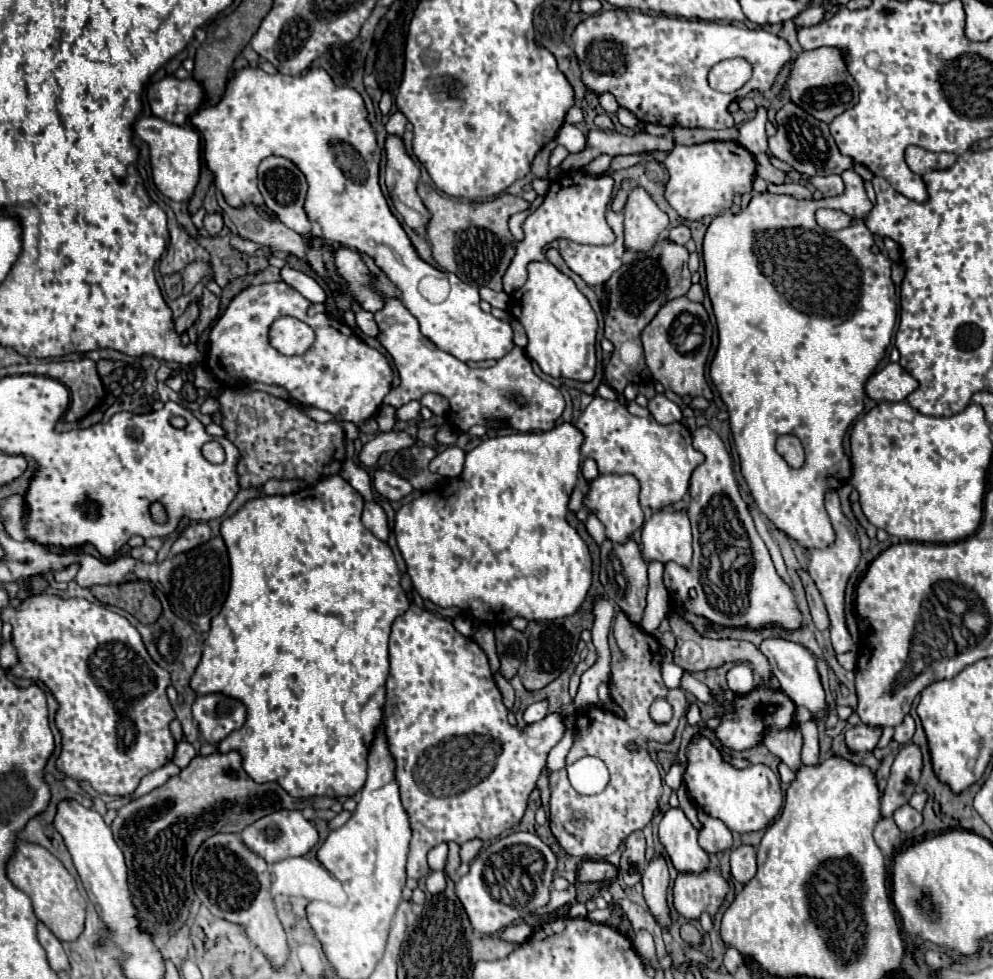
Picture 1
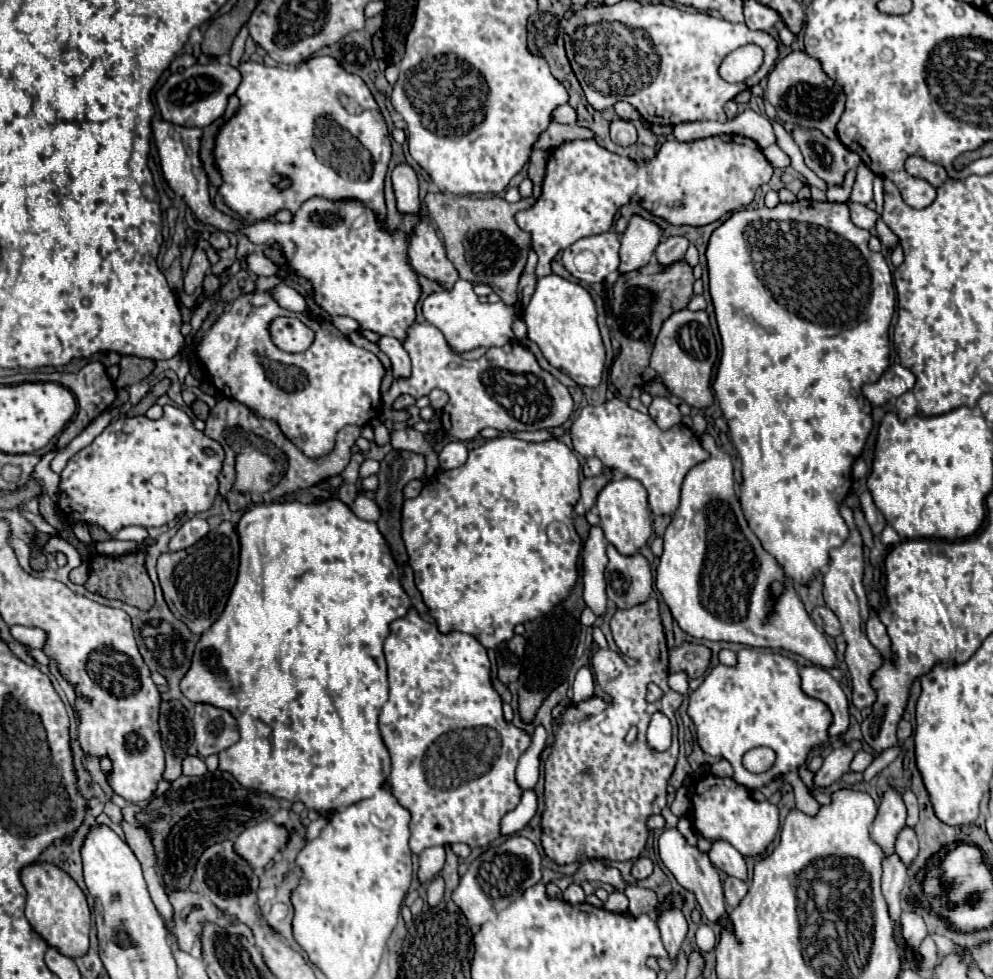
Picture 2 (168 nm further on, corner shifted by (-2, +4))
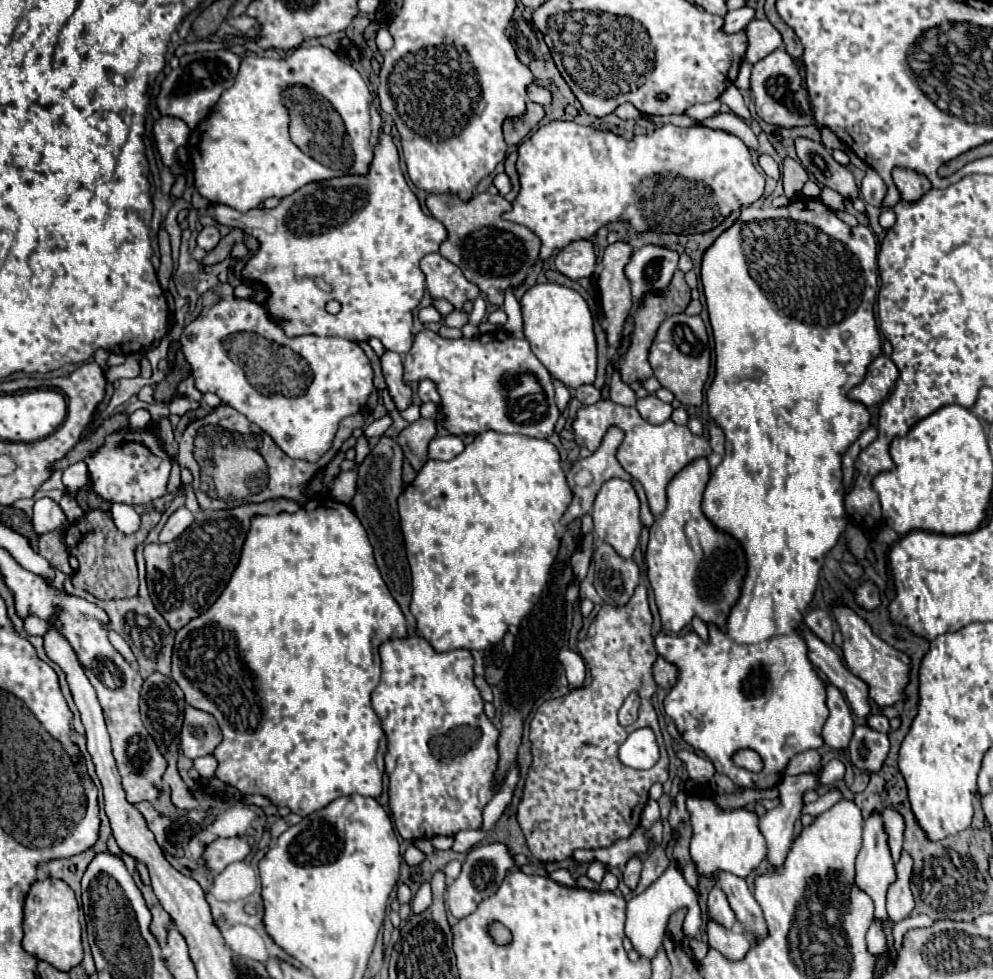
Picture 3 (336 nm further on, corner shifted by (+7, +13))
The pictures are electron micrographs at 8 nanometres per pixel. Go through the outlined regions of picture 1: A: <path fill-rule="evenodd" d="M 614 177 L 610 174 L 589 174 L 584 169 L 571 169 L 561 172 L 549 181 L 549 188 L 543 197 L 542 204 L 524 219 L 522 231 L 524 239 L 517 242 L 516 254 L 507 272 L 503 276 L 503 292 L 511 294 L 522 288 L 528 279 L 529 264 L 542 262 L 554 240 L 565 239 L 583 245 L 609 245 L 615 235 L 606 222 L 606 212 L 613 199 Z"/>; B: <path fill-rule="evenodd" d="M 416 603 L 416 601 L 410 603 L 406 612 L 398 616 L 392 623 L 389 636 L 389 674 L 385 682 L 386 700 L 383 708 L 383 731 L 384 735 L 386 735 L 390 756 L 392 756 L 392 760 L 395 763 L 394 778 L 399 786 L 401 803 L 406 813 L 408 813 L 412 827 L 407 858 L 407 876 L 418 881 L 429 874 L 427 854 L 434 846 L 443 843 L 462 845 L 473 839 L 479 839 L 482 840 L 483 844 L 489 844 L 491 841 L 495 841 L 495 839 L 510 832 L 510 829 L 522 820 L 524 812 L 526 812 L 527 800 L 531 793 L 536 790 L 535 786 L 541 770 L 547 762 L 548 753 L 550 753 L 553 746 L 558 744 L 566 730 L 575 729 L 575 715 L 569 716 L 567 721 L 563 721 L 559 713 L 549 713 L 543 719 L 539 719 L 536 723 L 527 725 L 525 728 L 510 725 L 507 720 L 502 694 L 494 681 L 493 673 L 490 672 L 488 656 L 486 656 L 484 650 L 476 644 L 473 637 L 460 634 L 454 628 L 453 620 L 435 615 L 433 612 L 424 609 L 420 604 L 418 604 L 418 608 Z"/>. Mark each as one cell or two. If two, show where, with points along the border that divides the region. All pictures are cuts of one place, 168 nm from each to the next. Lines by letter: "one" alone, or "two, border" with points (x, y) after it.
A: one
B: one

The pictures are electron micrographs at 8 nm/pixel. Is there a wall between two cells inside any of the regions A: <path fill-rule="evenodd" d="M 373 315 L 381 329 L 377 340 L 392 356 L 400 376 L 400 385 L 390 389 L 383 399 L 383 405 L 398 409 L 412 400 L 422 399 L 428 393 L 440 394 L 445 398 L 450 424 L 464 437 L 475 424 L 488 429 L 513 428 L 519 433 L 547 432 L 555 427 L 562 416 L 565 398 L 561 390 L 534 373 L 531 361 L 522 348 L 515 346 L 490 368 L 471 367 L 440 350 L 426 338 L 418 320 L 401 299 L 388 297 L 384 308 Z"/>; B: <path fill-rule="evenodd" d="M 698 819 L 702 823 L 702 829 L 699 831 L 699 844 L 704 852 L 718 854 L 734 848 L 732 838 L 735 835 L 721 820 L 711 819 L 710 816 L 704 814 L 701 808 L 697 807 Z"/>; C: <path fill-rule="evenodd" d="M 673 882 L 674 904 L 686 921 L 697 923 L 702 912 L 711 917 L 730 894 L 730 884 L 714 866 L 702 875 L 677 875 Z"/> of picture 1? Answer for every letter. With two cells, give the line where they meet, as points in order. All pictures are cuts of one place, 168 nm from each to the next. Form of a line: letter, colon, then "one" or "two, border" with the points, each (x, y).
A: one
B: one
C: one

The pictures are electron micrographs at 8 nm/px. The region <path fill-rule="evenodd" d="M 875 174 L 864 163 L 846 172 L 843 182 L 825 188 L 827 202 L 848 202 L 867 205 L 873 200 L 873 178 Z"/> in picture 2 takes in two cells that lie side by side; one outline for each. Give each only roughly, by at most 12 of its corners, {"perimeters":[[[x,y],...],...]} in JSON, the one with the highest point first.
{"perimeters":[[[864,163],[856,167],[849,201],[873,200],[875,174]],[[856,169],[846,172],[843,182],[825,188],[827,202],[848,202]]]}

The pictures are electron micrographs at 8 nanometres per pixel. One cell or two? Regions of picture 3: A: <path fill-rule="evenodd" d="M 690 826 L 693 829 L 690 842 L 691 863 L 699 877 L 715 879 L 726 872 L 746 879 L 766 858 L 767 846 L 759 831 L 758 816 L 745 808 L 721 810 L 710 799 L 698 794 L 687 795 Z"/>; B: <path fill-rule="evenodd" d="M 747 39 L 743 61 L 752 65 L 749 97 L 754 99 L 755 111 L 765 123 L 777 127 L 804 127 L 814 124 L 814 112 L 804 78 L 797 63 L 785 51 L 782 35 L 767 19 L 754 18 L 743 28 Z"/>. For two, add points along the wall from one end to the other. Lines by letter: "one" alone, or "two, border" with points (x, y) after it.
A: one
B: two, border (782, 47), (775, 48), (752, 65)

